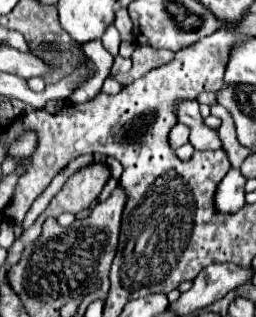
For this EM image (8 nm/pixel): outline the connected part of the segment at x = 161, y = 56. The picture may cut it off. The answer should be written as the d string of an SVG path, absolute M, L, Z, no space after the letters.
M138 46L132 52L132 70L128 74L118 74L118 76L110 76L110 78L114 78L116 82L120 82L122 86L132 84L134 80L138 80L140 76L144 76L146 72L168 64L174 58L174 54L169 51L156 50L156 48L150 48L150 46Z

